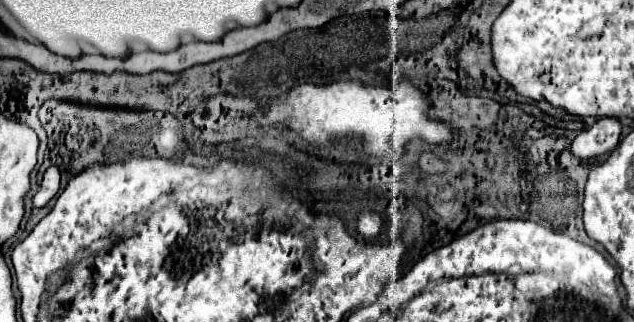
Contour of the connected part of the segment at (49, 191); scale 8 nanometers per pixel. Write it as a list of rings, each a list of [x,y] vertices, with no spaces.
[[[48,167],[48,171],[44,173],[40,191],[34,195],[32,203],[34,207],[44,207],[60,189],[60,169],[58,167]]]

